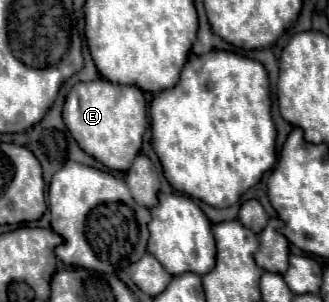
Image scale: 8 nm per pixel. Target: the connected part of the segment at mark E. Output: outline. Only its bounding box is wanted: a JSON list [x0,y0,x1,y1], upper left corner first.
[62,77,148,171]

